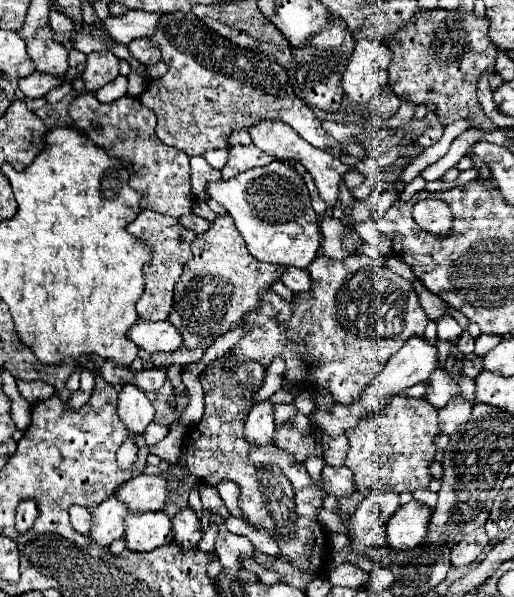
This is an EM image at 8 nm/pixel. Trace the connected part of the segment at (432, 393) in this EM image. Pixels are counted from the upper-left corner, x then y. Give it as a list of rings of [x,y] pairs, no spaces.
[[[437,368],[431,376],[429,376],[429,390],[425,394],[425,400],[429,400],[435,408],[443,408],[447,404],[447,400],[451,400],[453,396],[461,396],[465,400],[475,400],[475,378],[469,378],[465,374],[453,376],[441,368]]]

